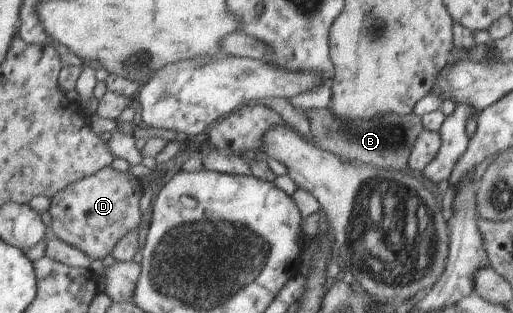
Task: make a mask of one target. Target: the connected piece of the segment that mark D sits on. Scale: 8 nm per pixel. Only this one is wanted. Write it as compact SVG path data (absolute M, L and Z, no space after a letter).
M108 166L101 172L84 178L66 189L59 191L51 200L52 226L49 235L77 247L88 254L93 261L113 255L118 242L137 230L142 222L142 196L146 181L134 177L132 172L118 172Z

